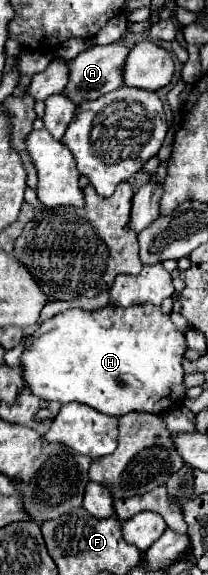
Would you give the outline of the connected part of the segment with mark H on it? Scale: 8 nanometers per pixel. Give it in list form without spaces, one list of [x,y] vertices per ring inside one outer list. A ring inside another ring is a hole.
[[[142,303],[134,307],[114,307],[108,305],[96,311],[70,309],[54,315],[46,321],[44,335],[30,341],[30,347],[22,353],[24,381],[32,393],[46,401],[84,403],[104,415],[120,417],[132,411],[164,413],[166,409],[182,403],[186,397],[182,357],[188,349],[184,333],[180,333],[170,315],[162,313],[162,307],[152,303]]]

